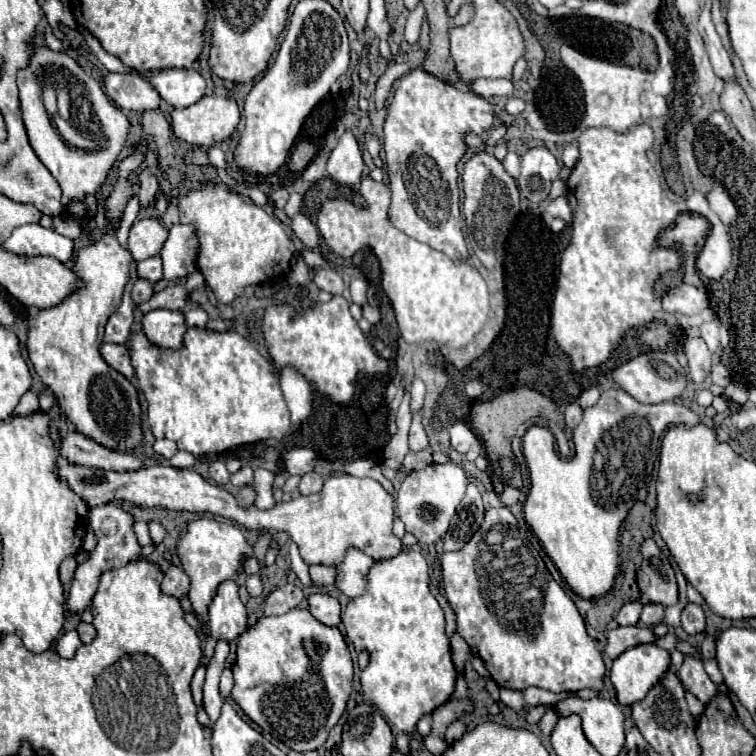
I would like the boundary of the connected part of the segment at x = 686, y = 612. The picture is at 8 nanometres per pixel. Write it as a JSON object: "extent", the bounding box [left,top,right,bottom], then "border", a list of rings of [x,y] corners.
{"extent":[682,602,706,636],"border":[[[688,602],[686,608],[682,610],[682,628],[694,636],[694,634],[700,634],[706,626],[706,618],[704,618],[704,612],[698,604],[692,604]]]}

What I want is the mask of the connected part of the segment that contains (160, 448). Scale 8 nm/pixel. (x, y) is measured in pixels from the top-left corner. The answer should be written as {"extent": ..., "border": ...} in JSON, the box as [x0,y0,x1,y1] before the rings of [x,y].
{"extent":[154,440,178,458],"border":[[[156,440],[154,442],[154,452],[164,456],[164,458],[170,458],[170,456],[174,456],[178,452],[178,448],[176,448],[176,444],[172,440]]]}

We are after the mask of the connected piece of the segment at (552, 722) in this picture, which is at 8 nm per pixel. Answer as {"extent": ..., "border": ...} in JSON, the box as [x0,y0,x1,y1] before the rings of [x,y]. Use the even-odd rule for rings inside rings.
{"extent":[538,706,558,736],"border":[[[548,706],[546,714],[542,716],[542,720],[540,720],[538,726],[540,726],[540,730],[542,730],[544,736],[550,736],[552,730],[554,730],[554,726],[556,726],[556,722],[558,722],[558,714],[552,710],[552,706]]]}

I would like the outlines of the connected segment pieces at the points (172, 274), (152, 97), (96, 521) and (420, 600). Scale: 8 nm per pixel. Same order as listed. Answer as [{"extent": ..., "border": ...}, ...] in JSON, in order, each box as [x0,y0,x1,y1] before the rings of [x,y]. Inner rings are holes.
[{"extent":[160,224,198,280],"border":[[[174,224],[170,226],[168,232],[170,236],[160,252],[164,264],[164,278],[166,280],[186,278],[190,266],[196,266],[196,254],[198,254],[196,230],[190,224]]]},{"extent":[104,72,162,110],"border":[[[136,72],[108,74],[104,80],[104,90],[122,110],[156,110],[162,100],[154,86]]]},{"extent":[66,502,140,616],"border":[[[108,502],[104,506],[92,508],[88,526],[92,528],[98,544],[94,550],[88,552],[88,558],[84,562],[80,562],[76,568],[76,574],[74,574],[74,580],[70,586],[70,594],[66,600],[66,608],[68,608],[70,616],[84,612],[86,608],[92,606],[92,598],[96,594],[98,580],[104,570],[126,566],[130,560],[136,560],[140,556],[140,544],[136,542],[136,536],[134,536],[134,518],[130,512],[126,512],[122,508],[122,502]]]},{"extent":[342,548,456,734],"border":[[[404,548],[398,556],[378,560],[366,574],[366,590],[348,602],[342,622],[356,652],[368,650],[370,664],[362,670],[362,692],[404,734],[414,734],[424,714],[450,700],[456,668],[444,632],[444,612],[428,588],[428,564],[418,550]]]}]

